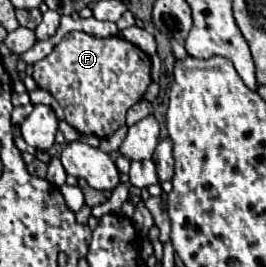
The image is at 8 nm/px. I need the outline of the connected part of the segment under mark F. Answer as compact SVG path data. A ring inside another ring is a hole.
M67 33L53 51L33 67L37 87L53 95L63 109L63 119L81 135L95 137L113 135L125 123L127 109L143 99L151 83L149 55L119 35L99 39L89 33Z

